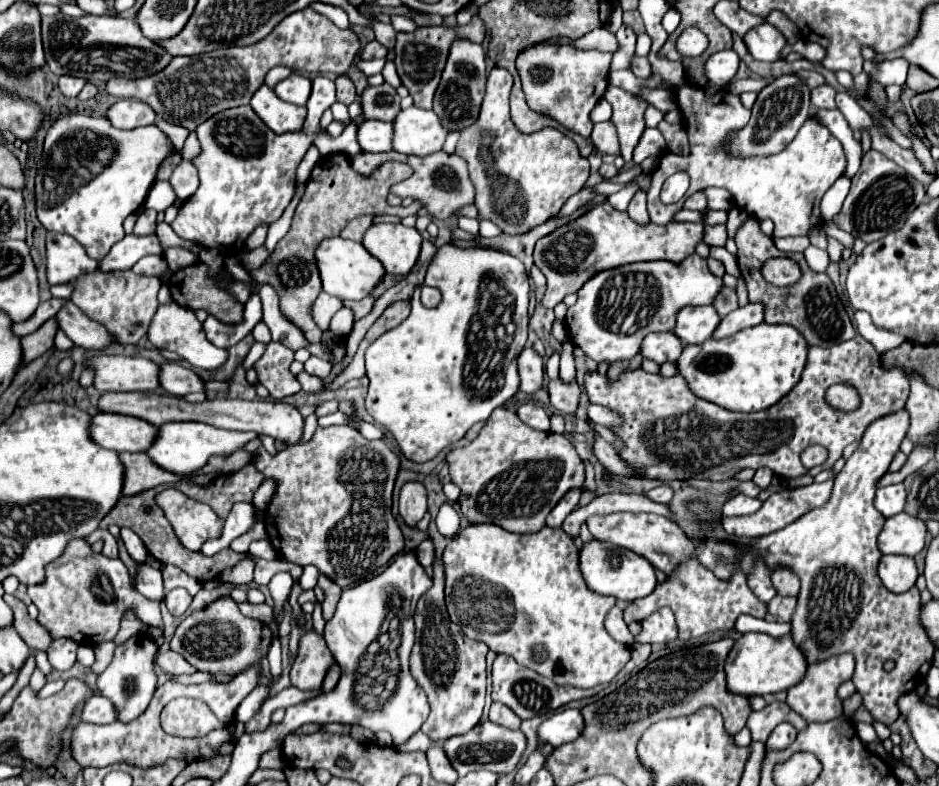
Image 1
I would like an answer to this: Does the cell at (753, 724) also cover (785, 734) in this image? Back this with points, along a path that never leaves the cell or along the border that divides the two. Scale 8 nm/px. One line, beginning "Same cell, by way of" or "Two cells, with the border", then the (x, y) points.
Two cells, with the border (765, 744), (768, 740), (768, 737), (770, 736), (770, 733), (772, 733), (772, 731), (780, 723), (792, 723), (792, 725), (799, 732)

